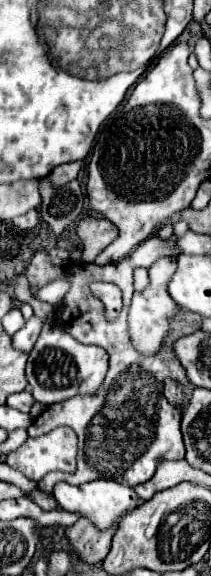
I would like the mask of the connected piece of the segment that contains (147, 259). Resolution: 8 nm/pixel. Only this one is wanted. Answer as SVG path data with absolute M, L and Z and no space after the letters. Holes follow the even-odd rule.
M152 236L142 242L128 258L122 262L112 262L106 266L92 266L88 262L68 262L64 268L48 268L48 262L42 268L42 252L34 254L26 268L26 278L32 286L42 288L46 282L54 278L70 278L72 290L69 290L61 302L54 305L55 322L78 340L86 344L98 344L110 354L110 368L102 382L100 392L92 396L78 394L66 402L58 402L48 406L28 428L28 436L42 436L52 432L58 426L68 426L78 434L78 466L76 472L48 472L38 488L44 492L52 492L54 484L66 480L68 484L82 484L98 478L116 480L120 484L138 486L148 482L156 468L158 460L182 460L184 458L184 442L180 434L180 412L168 404L162 394L164 380L176 378L174 374L184 372L174 356L142 356L136 354L132 340L128 338L128 310L134 294L134 278L132 272L140 266L152 266L160 256L176 256L180 254L178 236L160 238ZM102 280L112 282L122 290L123 308L116 320L106 320L104 306L98 299L90 296L90 282Z

